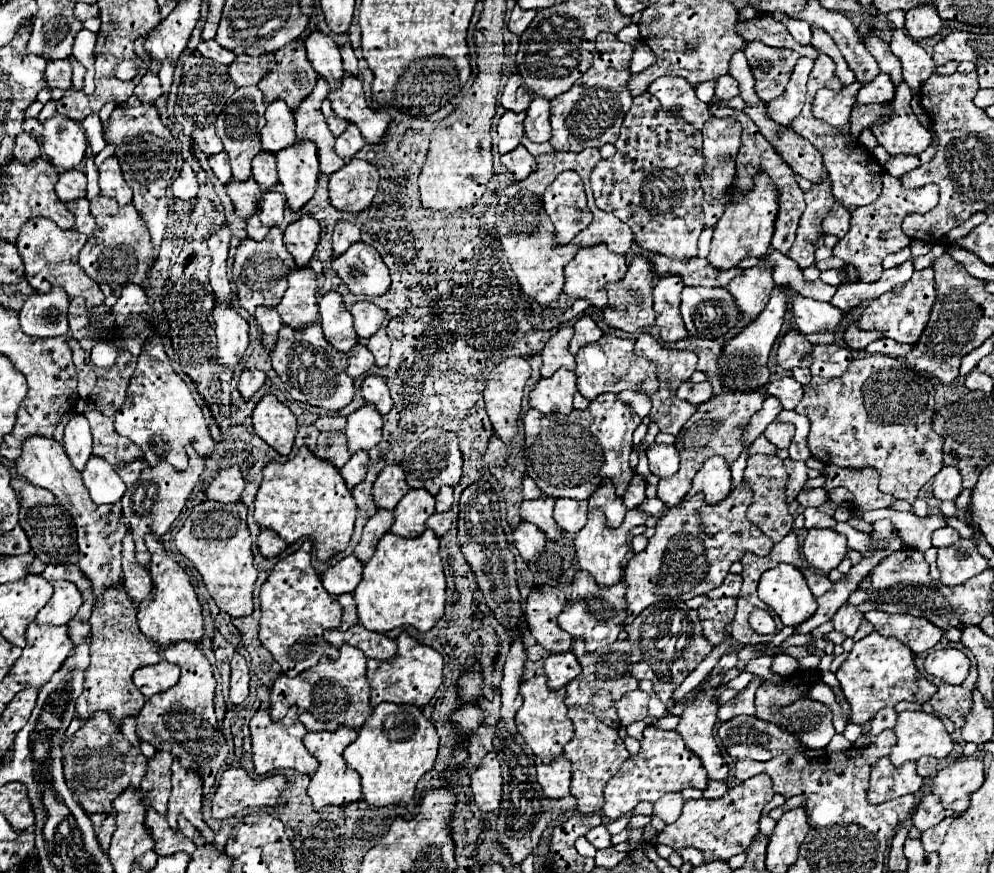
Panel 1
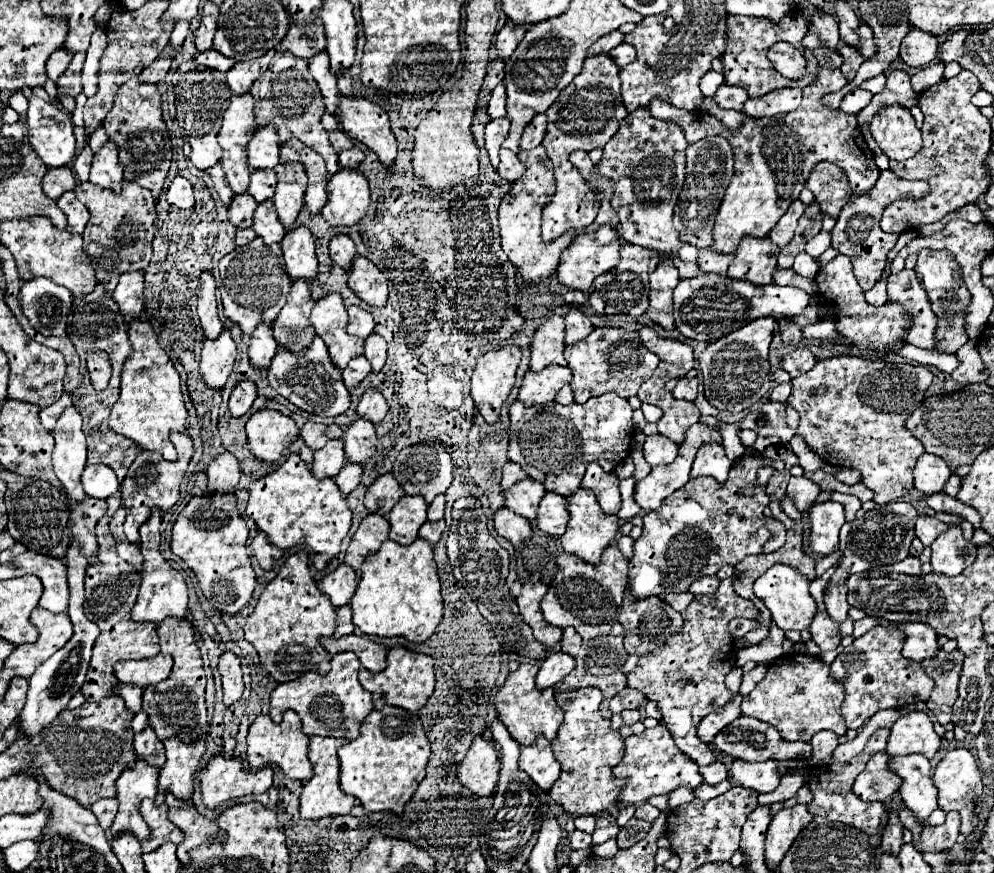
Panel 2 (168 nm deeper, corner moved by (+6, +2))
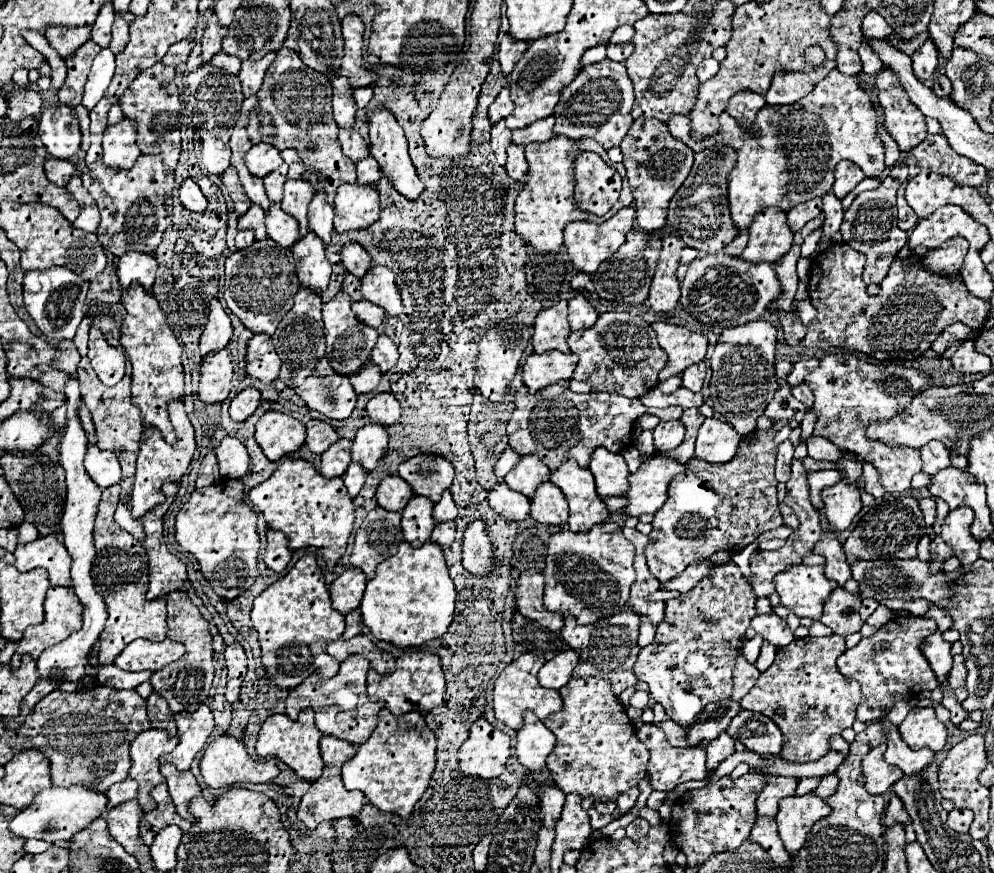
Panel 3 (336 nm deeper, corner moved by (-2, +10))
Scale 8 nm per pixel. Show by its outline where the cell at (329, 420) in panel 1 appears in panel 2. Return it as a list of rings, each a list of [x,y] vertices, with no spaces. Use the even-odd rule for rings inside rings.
[[[305,422],[303,428],[301,428],[301,438],[305,440],[305,444],[311,448],[311,450],[319,450],[327,444],[327,440],[333,440],[333,438],[341,438],[343,432],[339,426],[331,424],[331,426],[325,426],[325,424],[317,424],[317,422]]]

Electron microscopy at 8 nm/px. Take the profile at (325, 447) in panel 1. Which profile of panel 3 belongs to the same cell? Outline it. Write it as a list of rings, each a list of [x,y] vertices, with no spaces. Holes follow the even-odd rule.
[[[337,440],[335,444],[331,444],[323,454],[321,454],[321,464],[319,464],[319,472],[325,478],[335,478],[341,476],[349,462],[351,462],[351,440]]]

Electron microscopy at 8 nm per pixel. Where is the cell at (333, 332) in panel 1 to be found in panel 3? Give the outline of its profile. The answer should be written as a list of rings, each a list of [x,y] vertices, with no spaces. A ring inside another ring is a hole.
[[[339,292],[333,300],[323,304],[323,322],[325,322],[325,340],[327,340],[327,358],[331,360],[331,368],[335,372],[355,372],[361,368],[361,364],[369,358],[375,342],[377,342],[377,330],[359,322],[355,314],[351,312],[351,296],[345,292]]]

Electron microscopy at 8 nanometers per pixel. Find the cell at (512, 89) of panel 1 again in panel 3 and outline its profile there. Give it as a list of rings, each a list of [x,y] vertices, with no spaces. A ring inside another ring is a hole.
[[[505,86],[499,92],[499,96],[495,98],[495,102],[489,106],[489,120],[491,122],[497,122],[501,118],[507,118],[513,112],[513,108],[515,108],[515,104],[513,104],[513,100],[509,96],[509,88]]]

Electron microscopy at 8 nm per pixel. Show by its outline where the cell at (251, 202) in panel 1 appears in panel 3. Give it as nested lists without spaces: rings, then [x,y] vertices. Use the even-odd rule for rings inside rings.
[[[253,204],[243,216],[239,216],[239,230],[255,230],[255,240],[267,238],[263,208]]]

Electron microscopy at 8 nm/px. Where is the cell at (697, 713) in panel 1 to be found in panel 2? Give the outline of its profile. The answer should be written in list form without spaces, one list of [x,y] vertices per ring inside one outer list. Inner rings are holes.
[[[725,578],[721,580],[717,592],[695,596],[693,602],[681,612],[681,632],[669,636],[647,656],[641,656],[637,668],[627,676],[629,688],[639,688],[647,700],[657,702],[663,724],[669,728],[677,748],[699,766],[713,764],[717,758],[711,748],[697,738],[697,726],[711,710],[725,706],[733,698],[733,692],[725,686],[725,676],[735,666],[737,656],[727,624],[737,617],[755,620],[758,614],[755,604],[737,596],[731,578]]]

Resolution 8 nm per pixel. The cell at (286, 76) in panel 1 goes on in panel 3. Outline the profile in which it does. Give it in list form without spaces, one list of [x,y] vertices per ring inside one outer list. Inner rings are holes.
[[[281,48],[271,64],[271,68],[265,74],[263,86],[257,92],[259,108],[271,116],[271,122],[277,130],[275,136],[263,136],[261,134],[261,120],[259,116],[249,116],[249,138],[253,144],[257,142],[271,142],[277,150],[295,148],[301,152],[301,160],[307,164],[307,172],[303,174],[305,180],[317,184],[315,172],[319,172],[325,180],[325,192],[327,200],[335,198],[335,192],[339,184],[343,182],[357,182],[355,176],[355,164],[347,160],[347,156],[341,150],[341,144],[337,140],[339,126],[335,124],[333,110],[331,110],[331,84],[329,78],[315,72],[313,68],[307,68],[297,52]]]

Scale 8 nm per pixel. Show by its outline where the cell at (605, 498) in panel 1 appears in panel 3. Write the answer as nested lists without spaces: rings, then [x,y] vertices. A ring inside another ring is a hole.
[[[605,448],[593,452],[589,470],[595,476],[599,496],[625,496],[629,488],[629,470],[621,454],[611,454]]]

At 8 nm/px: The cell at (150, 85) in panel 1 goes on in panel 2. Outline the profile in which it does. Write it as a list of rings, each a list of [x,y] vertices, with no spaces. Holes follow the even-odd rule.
[[[157,58],[157,60],[151,62],[151,66],[149,66],[147,70],[143,70],[139,76],[141,76],[141,80],[145,80],[145,82],[159,84],[159,82],[167,76],[169,68],[171,68],[171,58]]]

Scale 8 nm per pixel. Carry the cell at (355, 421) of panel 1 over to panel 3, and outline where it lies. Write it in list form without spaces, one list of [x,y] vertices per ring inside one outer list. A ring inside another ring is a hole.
[[[367,424],[357,430],[353,446],[351,446],[351,458],[355,462],[361,462],[367,472],[379,466],[379,460],[387,452],[387,432],[381,424]]]

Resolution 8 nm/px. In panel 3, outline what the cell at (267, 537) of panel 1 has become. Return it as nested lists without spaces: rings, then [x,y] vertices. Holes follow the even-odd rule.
[[[277,530],[267,532],[267,548],[265,548],[263,560],[267,568],[271,568],[273,572],[281,572],[289,564],[291,550],[289,550],[289,540],[283,532],[277,532]]]

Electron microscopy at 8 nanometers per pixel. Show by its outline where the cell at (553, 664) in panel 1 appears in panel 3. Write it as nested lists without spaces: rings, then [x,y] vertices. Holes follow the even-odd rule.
[[[573,650],[559,652],[553,660],[545,662],[545,666],[539,670],[539,684],[545,688],[559,690],[571,680],[571,672],[579,662],[579,654]]]

